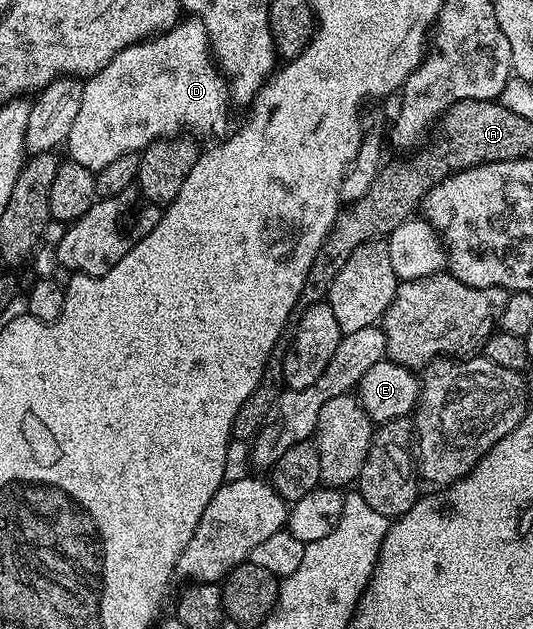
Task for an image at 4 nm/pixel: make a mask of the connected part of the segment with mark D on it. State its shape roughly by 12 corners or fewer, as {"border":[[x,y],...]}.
{"border":[[192,17],[83,84],[68,158],[221,137],[231,108]]}

